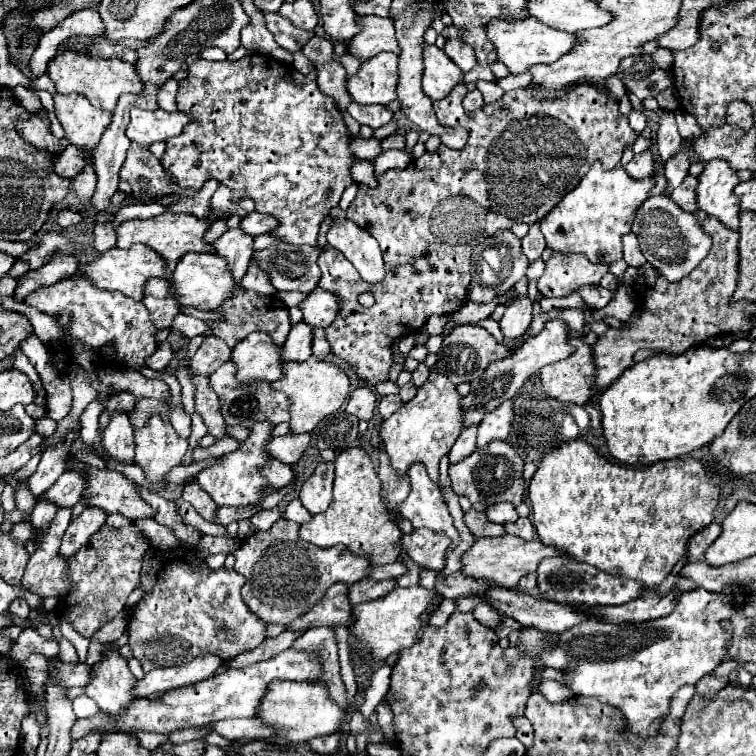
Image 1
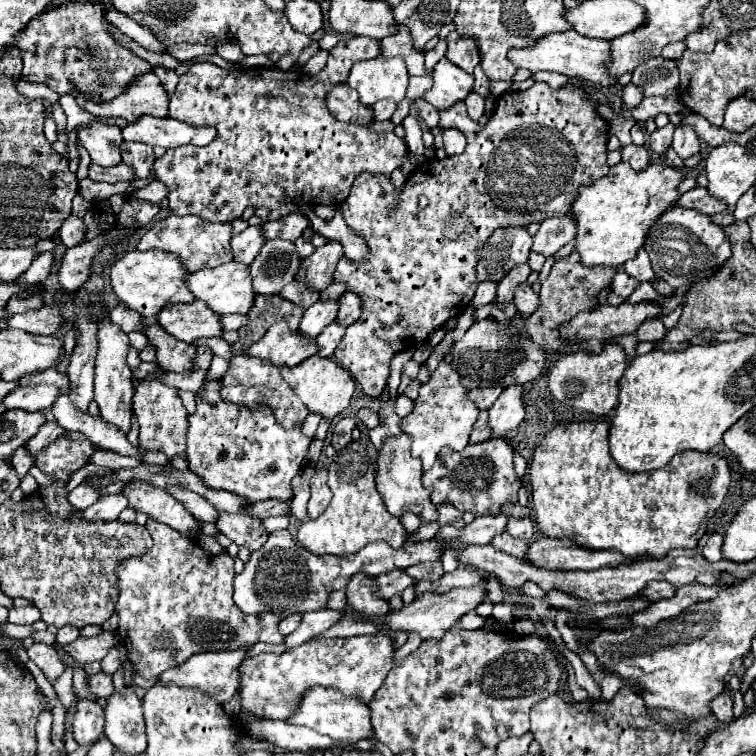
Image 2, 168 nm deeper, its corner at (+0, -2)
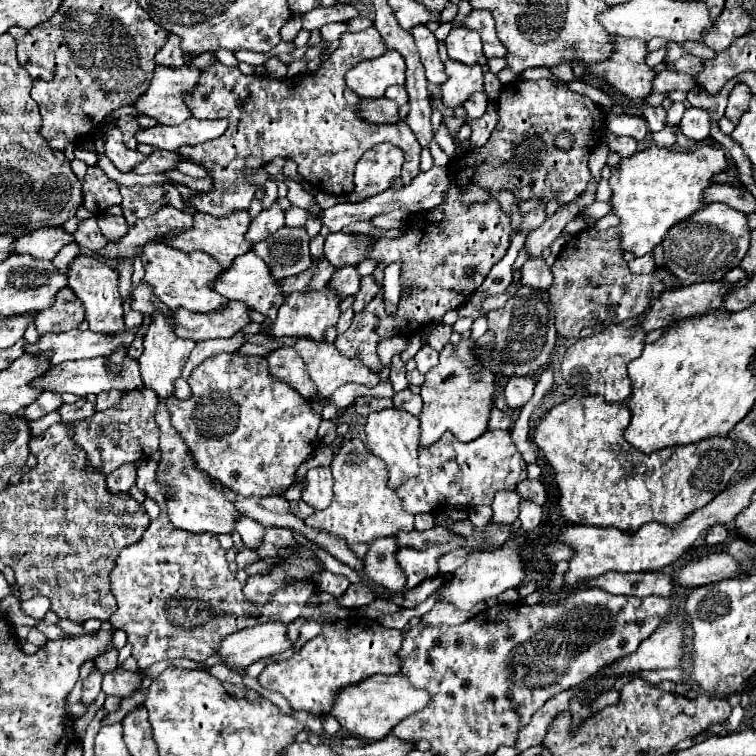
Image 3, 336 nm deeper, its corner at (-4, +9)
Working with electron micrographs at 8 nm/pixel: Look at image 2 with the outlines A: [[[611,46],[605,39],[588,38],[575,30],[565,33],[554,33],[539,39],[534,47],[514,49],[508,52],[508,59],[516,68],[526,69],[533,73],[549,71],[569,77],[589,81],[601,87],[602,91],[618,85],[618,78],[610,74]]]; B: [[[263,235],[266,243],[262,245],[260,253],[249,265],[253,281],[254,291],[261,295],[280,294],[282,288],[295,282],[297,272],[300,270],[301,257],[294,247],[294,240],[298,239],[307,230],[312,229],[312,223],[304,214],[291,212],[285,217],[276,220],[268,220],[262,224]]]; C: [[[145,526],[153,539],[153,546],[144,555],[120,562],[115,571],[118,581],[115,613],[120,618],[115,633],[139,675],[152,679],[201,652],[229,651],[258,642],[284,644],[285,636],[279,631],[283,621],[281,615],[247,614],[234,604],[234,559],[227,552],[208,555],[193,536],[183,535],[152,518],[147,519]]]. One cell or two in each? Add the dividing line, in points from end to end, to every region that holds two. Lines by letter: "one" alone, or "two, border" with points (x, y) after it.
A: one
B: two, border (266, 240), (278, 237), (293, 242)
C: one

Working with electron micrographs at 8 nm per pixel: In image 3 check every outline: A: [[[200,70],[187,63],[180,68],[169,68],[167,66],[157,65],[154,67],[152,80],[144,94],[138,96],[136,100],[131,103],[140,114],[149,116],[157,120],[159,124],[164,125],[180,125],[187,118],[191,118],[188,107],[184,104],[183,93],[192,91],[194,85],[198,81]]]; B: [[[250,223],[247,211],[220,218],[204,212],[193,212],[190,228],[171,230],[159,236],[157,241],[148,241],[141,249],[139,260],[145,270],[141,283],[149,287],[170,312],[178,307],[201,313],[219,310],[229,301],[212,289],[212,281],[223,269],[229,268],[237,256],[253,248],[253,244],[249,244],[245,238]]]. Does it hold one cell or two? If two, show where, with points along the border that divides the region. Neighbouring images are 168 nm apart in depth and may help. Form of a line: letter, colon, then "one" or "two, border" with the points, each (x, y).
A: one
B: two, border (157, 241), (164, 241), (185, 251), (201, 250), (210, 255), (223, 268)

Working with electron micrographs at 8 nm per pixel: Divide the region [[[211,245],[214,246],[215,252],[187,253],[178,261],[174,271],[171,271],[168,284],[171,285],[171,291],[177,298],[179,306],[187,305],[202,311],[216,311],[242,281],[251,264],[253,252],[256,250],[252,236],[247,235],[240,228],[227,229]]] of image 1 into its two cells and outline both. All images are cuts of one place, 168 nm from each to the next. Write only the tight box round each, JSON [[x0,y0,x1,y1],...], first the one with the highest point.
[[211,228,256,285],[168,252,238,311]]

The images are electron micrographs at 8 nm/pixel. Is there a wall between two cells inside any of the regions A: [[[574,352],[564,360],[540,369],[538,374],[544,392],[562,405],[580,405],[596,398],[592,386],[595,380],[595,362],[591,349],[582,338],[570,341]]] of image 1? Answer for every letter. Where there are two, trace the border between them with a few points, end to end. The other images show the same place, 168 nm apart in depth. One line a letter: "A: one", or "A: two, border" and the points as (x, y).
A: one

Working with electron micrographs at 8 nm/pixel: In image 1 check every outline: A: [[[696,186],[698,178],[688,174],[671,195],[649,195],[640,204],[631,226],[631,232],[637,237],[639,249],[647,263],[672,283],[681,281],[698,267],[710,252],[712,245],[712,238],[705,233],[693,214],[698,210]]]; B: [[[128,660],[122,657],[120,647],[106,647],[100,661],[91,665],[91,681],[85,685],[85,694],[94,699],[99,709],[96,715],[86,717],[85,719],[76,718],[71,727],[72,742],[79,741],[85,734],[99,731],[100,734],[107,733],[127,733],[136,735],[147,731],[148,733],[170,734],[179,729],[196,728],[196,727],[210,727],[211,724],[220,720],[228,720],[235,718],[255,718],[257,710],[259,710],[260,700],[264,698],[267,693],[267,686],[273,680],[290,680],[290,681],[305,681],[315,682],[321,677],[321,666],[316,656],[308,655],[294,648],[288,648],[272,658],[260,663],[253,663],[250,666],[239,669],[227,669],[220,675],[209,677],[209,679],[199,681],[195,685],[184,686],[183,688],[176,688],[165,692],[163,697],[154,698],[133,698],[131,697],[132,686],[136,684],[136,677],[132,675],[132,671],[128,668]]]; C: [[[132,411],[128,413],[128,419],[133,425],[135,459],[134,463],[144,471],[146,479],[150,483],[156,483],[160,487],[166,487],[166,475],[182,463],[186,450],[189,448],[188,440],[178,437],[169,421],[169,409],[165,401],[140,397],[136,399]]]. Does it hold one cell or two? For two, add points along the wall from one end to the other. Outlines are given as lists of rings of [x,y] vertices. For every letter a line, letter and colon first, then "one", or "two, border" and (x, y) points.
A: two, border (669, 195), (679, 206), (692, 214)
B: two, border (133, 699), (116, 715), (112, 715), (104, 710), (101, 711)
C: two, border (170, 425), (165, 423), (156, 414), (144, 426), (134, 430)

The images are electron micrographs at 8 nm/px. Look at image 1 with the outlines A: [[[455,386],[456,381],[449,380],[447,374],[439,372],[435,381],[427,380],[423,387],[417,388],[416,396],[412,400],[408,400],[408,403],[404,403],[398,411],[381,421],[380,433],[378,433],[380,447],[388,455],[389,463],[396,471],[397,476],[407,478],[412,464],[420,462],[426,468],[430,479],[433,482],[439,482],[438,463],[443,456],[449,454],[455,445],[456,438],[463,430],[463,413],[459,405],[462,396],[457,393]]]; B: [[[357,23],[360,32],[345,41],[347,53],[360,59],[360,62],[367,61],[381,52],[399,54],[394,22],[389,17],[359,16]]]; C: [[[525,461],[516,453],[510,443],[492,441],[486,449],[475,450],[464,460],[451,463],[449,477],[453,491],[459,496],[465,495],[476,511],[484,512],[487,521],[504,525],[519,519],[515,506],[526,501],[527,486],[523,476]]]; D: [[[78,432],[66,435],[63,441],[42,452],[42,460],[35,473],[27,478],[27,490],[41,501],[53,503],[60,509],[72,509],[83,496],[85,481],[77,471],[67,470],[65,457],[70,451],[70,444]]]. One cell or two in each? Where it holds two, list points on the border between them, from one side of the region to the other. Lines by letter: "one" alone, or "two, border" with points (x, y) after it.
A: one
B: one
C: two, border (514, 506), (507, 501), (501, 501), (491, 503), (482, 511)
D: two, border (66, 469), (52, 484), (38, 497)

